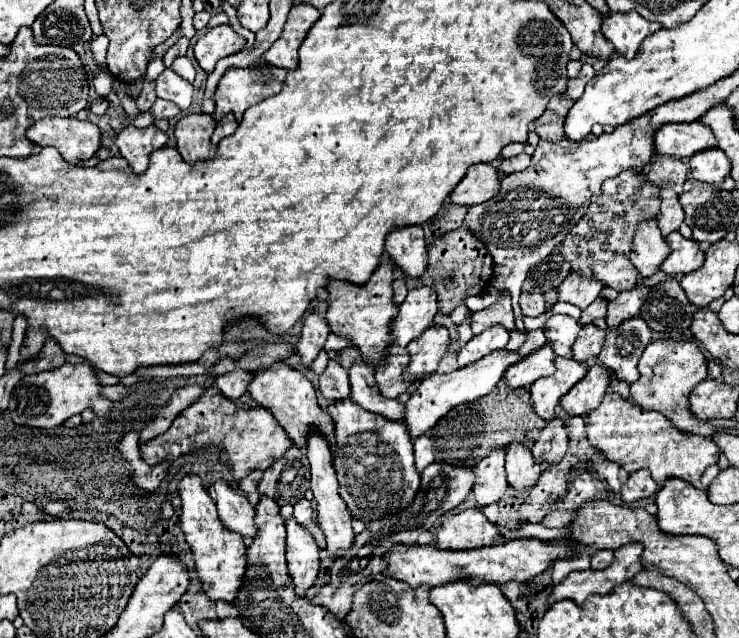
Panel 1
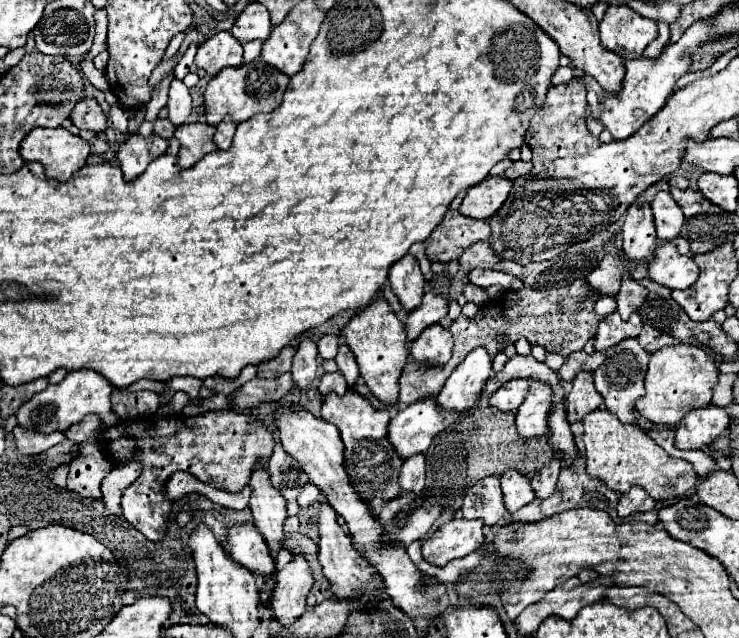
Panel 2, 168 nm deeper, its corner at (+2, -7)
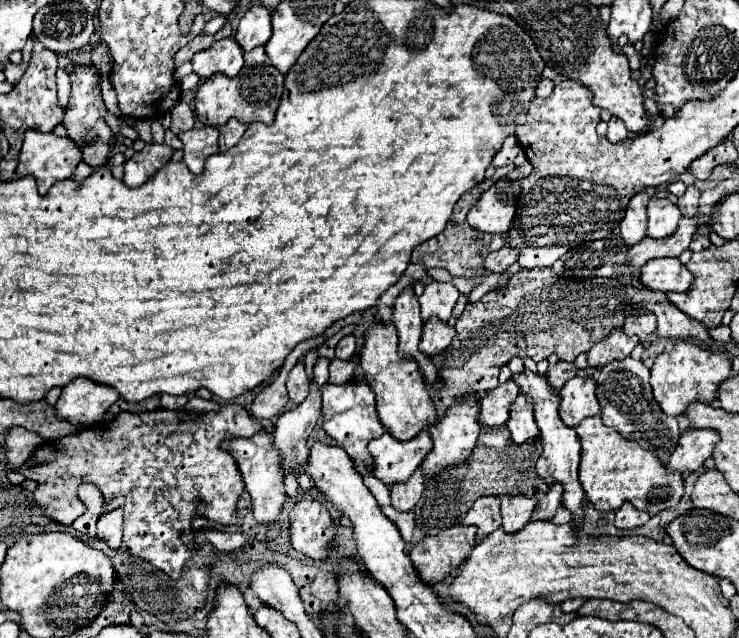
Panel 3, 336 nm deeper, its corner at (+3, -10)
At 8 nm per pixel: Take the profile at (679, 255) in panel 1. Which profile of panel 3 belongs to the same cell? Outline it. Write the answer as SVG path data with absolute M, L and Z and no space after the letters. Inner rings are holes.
M660 257L640 269L640 281L652 291L682 293L692 285L694 275L676 257Z

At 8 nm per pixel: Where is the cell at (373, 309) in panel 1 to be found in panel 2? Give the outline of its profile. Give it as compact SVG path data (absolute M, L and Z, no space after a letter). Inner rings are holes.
M383 298L375 300L359 316L351 318L351 322L341 332L341 340L353 350L359 372L373 396L387 406L395 406L399 396L399 378L405 364L409 362L409 344L405 326L399 316L395 316L391 306Z

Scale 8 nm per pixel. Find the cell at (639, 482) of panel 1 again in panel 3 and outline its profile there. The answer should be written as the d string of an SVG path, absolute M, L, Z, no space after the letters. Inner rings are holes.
M624 503L618 511L616 511L616 527L618 529L632 529L632 527L640 527L650 519L650 515L646 511L638 511L636 507L632 507L632 503Z

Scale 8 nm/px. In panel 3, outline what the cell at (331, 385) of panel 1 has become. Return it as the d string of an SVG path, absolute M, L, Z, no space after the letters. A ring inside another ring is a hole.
M358 357L350 359L350 361L340 361L340 359L334 359L330 363L330 379L328 383L336 383L336 385L344 385L350 381L352 373L354 373L354 367L358 363Z

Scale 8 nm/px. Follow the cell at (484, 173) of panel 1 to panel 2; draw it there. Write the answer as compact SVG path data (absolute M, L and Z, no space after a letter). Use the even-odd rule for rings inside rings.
M505 176L487 178L481 184L467 190L467 196L459 208L463 216L477 218L477 220L489 220L497 214L497 210L503 206L511 190L511 180Z

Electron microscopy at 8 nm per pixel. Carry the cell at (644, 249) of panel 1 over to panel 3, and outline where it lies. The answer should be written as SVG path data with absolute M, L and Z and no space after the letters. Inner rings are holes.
M646 191L634 195L628 203L626 215L620 223L620 233L624 243L628 243L628 247L636 245L642 241L642 237L646 237L646 225L648 225L648 217L646 217L646 205L650 201L650 195Z

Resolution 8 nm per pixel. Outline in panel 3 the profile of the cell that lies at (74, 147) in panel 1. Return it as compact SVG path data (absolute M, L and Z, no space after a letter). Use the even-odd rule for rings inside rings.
M28 131L28 133L24 135L24 145L22 145L22 151L20 151L16 175L18 175L18 177L24 177L24 175L36 177L38 193L40 193L40 195L46 195L48 189L50 189L54 183L72 177L72 173L74 173L74 169L76 169L76 165L78 165L80 161L82 161L80 149L76 147L76 143L72 143L72 139L68 139L68 137L58 137L58 135L54 135L54 133Z

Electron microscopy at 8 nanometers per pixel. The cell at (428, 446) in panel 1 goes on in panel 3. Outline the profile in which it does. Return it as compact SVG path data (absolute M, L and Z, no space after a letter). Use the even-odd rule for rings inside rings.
M418 467L408 481L404 483L394 483L390 487L390 495L392 495L392 507L396 511L410 511L414 509L414 505L418 503L418 499L424 493L424 475L422 469Z

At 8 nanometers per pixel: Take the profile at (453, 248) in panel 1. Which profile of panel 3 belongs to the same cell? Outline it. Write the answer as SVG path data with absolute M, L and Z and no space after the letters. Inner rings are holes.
M502 247L500 251L492 251L486 255L484 259L484 267L488 271L494 271L494 273L502 273L506 271L512 263L518 261L518 251L512 249L512 247Z

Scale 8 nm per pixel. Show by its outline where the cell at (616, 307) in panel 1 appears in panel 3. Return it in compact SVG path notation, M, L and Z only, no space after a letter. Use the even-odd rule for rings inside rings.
M612 329L604 341L598 341L590 351L588 351L588 363L590 367L604 367L606 363L614 359L624 359L632 353L632 349L638 345L640 339L628 337L622 329Z

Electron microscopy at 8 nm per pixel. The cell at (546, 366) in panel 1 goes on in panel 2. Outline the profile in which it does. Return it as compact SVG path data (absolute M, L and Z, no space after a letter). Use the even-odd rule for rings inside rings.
M511 380L509 384L503 384L491 398L489 398L489 406L501 410L501 412L515 412L521 402L525 400L527 392L529 392L529 384L531 380Z

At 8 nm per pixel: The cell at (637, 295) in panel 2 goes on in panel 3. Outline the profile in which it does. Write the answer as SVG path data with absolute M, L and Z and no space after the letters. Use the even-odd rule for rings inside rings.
M644 313L644 315L628 315L624 319L624 333L626 335L638 335L640 341L644 341L654 329L656 329L656 315Z

